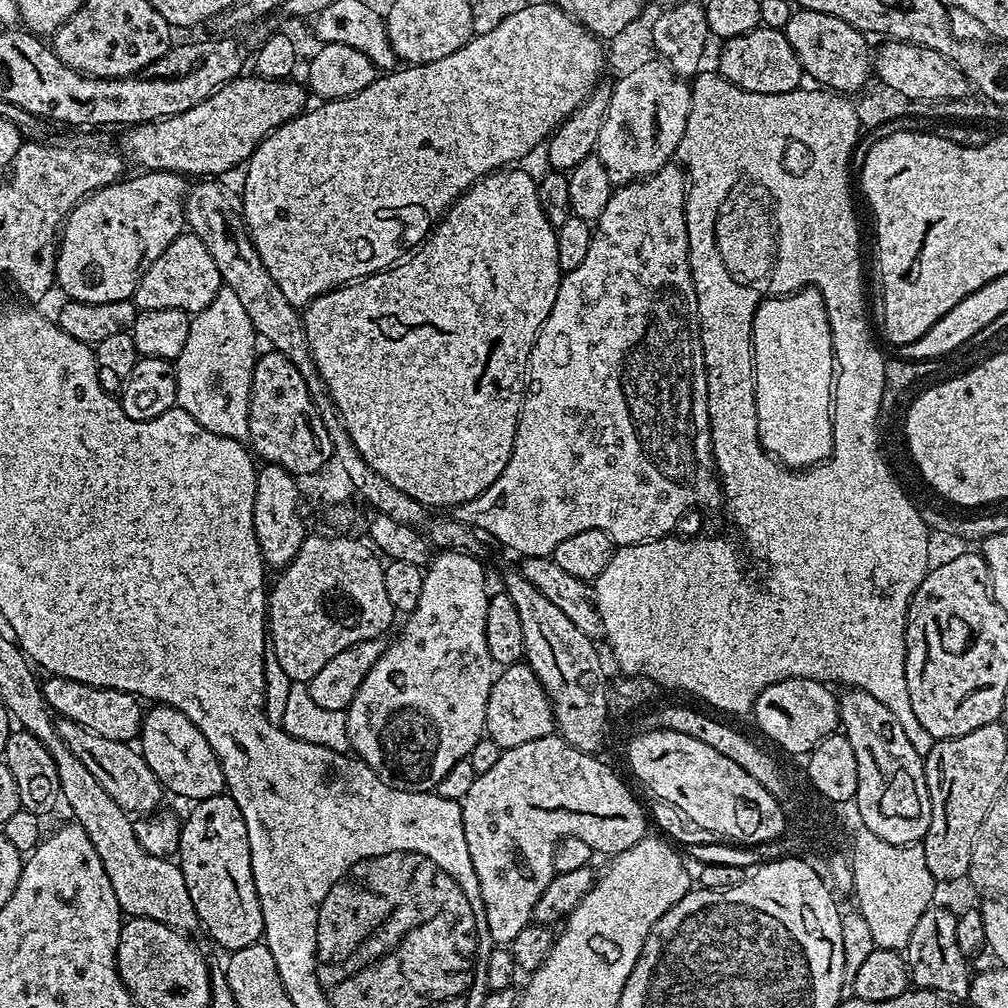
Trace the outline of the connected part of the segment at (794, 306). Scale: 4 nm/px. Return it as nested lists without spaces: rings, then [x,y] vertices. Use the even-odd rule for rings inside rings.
[[[801,288],[799,292],[791,292],[788,296],[769,295],[769,300],[760,300],[756,305],[756,313],[752,316],[752,371],[754,373],[754,395],[756,397],[756,421],[758,422],[758,438],[760,445],[773,460],[783,467],[793,470],[807,470],[819,466],[832,455],[832,405],[834,403],[834,357],[832,354],[832,331],[826,314],[826,306],[822,294],[817,288]]]

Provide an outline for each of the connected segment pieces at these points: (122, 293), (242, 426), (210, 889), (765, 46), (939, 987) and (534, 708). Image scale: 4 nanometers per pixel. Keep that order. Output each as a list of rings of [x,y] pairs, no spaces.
[[[147,170],[139,173],[141,176],[129,175],[127,178],[121,178],[116,183],[100,188],[84,197],[79,206],[68,215],[64,222],[64,227],[60,233],[58,247],[56,249],[56,278],[55,283],[60,284],[60,288],[65,292],[68,300],[77,300],[78,302],[118,302],[119,300],[132,300],[136,295],[136,287],[142,278],[142,274],[174,242],[174,238],[185,231],[184,222],[184,198],[186,195],[186,180],[178,172],[150,172]]]
[[[221,287],[214,294],[214,302],[206,306],[206,310],[195,313],[190,319],[190,334],[186,334],[186,346],[182,346],[182,354],[174,362],[176,370],[176,403],[194,422],[198,422],[206,430],[214,434],[222,434],[226,438],[244,442],[248,439],[248,411],[250,410],[250,386],[254,366],[258,359],[258,337],[256,327],[238,299],[234,290]]]
[[[227,794],[219,796],[211,796],[205,800],[193,803],[191,805],[192,813],[187,817],[183,817],[180,826],[180,851],[178,853],[178,863],[182,874],[186,878],[186,890],[190,890],[190,902],[194,902],[194,910],[198,910],[198,918],[200,919],[200,927],[220,948],[225,948],[225,953],[231,954],[242,950],[246,946],[257,943],[264,935],[264,923],[262,922],[262,906],[258,902],[258,894],[254,886],[254,874],[252,873],[252,863],[250,862],[250,842],[246,834],[246,822],[242,818],[242,810],[238,810],[238,806],[234,802],[234,798]]]
[[[761,26],[725,40],[719,46],[718,71],[734,86],[750,90],[754,94],[786,94],[801,87],[800,59],[798,54],[794,54],[794,46],[790,46],[781,29]]]
[[[937,906],[927,908],[910,933],[906,959],[911,983],[916,988],[938,992],[942,996],[964,1002],[968,999],[974,972],[973,969],[968,969],[969,957],[964,954],[961,946],[958,946],[957,927],[955,911]]]
[[[521,662],[507,665],[501,672],[493,679],[487,698],[485,735],[501,750],[551,735],[555,729],[552,705],[533,670]]]

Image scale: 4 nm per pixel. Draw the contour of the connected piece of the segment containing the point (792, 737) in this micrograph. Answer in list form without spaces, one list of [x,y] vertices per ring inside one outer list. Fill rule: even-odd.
[[[799,676],[793,680],[774,682],[758,694],[752,703],[751,719],[756,719],[758,727],[768,740],[773,740],[784,752],[803,757],[818,746],[826,737],[833,735],[841,727],[840,701],[837,693],[827,683],[807,680]]]

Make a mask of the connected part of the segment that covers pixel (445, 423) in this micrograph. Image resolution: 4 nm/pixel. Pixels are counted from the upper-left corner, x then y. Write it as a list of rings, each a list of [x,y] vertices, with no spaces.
[[[520,166],[491,172],[477,184],[471,184],[448,207],[415,254],[385,271],[365,276],[362,280],[314,298],[302,312],[310,354],[318,366],[318,374],[322,374],[322,382],[326,382],[330,390],[330,398],[334,398],[342,414],[342,422],[346,422],[350,438],[354,438],[354,446],[358,446],[362,458],[366,458],[368,465],[378,470],[386,482],[398,486],[402,494],[410,494],[410,498],[432,510],[448,510],[478,498],[499,478],[502,470],[506,470],[506,462],[510,462],[516,427],[520,421],[520,407],[524,405],[528,359],[532,357],[536,336],[550,314],[550,306],[554,306],[554,298],[558,298],[562,275],[558,266],[556,229],[546,222],[546,214],[542,214],[542,206],[538,206],[536,181],[535,175],[523,172]]]

